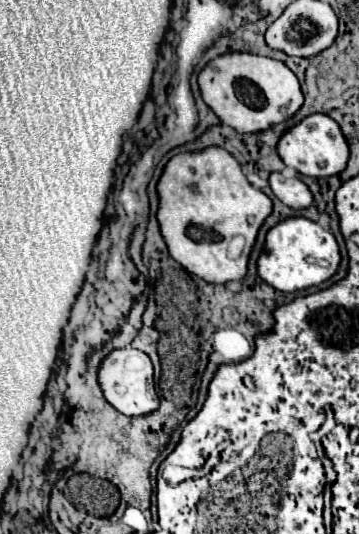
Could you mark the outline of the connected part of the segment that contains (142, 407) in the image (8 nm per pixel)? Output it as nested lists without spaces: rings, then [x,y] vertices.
[[[131,346],[113,350],[99,366],[99,384],[101,390],[111,406],[115,406],[121,414],[133,418],[133,416],[145,416],[159,408],[159,396],[155,392],[155,380],[153,380],[153,364],[145,352],[139,352]]]

